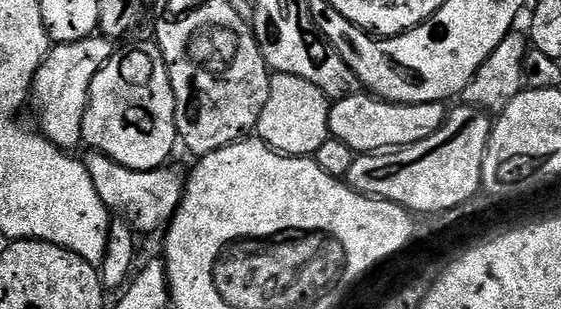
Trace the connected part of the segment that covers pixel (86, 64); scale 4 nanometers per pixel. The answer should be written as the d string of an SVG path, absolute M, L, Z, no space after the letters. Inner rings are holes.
M91 36L75 42L55 45L34 77L32 106L38 109L40 133L67 152L83 145L82 125L90 99L90 85L98 70L114 54L115 43L105 36Z

